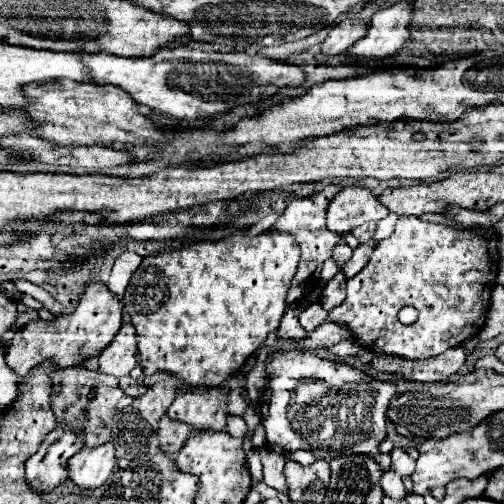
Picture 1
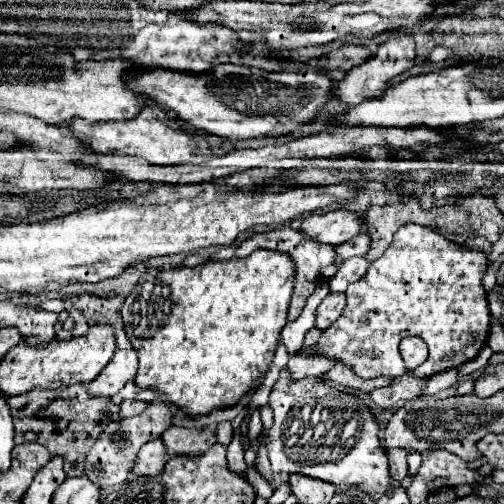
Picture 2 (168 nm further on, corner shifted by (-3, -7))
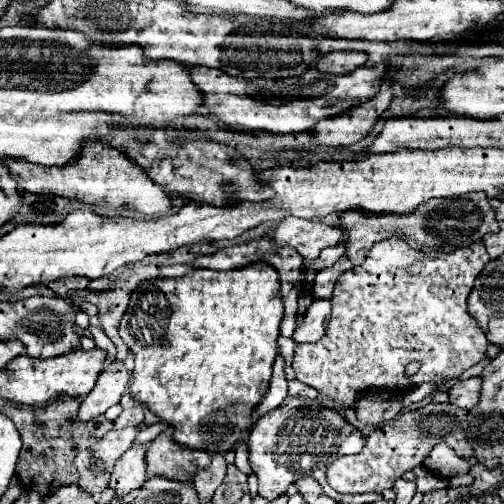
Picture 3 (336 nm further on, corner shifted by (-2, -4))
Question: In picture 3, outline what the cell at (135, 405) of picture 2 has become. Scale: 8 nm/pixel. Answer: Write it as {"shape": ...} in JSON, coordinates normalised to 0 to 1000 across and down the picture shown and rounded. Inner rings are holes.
{"shape":[[[270,802],[234,825],[234,833],[226,837],[226,853],[242,853],[254,845],[278,845],[282,837],[286,837],[286,806]]]}

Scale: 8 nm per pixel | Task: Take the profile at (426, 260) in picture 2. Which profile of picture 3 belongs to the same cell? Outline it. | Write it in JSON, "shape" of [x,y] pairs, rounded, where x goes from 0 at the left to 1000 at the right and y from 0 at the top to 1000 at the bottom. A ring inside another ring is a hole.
{"shape":[[[794,472],[746,480],[714,528],[694,532],[671,552],[655,591],[659,631],[651,639],[647,667],[639,667],[631,679],[587,687],[579,714],[587,750],[663,794],[667,810],[706,810],[706,798],[718,782],[754,778],[774,790],[802,778],[806,770],[829,770],[845,758],[873,766],[909,750],[921,734],[960,714],[964,702],[968,675],[948,651],[944,635],[937,635],[929,623],[925,595],[944,548],[956,540],[968,516],[972,508],[956,480],[940,480],[893,504],[833,500],[813,492]],[[821,714],[837,718],[837,726],[821,746],[806,746],[802,730]]]}

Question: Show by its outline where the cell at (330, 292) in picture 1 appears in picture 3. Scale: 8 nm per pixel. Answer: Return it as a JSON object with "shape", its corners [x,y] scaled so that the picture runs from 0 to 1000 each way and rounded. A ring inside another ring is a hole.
{"shape":[[[623,595],[615,603],[615,611],[603,623],[599,643],[587,647],[579,671],[595,683],[595,679],[623,679],[631,671],[639,671],[647,647],[655,635],[655,595]]]}

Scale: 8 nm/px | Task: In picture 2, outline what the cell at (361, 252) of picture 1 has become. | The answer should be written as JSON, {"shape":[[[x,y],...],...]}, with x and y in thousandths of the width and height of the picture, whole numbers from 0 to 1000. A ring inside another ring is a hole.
{"shape":[[[724,510],[688,514],[688,518],[673,530],[673,538],[665,542],[665,550],[653,554],[653,573],[657,573],[657,577],[669,577],[669,581],[673,581],[673,577],[685,577],[696,562],[712,558],[712,554],[724,546],[728,530],[732,530],[732,518],[728,518]]]}

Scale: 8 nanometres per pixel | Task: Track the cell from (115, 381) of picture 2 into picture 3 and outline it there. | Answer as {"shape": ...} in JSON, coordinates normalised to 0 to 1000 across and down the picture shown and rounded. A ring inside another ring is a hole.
{"shape":[[[222,718],[210,734],[198,738],[187,774],[163,794],[155,829],[163,837],[179,837],[190,825],[202,825],[218,806],[238,798],[250,766],[258,758],[258,738],[250,734],[246,718]]]}

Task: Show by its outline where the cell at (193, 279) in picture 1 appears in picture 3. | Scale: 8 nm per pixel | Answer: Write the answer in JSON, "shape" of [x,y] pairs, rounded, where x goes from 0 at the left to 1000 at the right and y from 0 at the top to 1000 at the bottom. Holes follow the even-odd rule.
{"shape":[[[500,524],[488,532],[472,532],[472,536],[452,536],[452,540],[433,540],[433,536],[381,536],[361,552],[329,552],[329,556],[290,556],[282,560],[254,603],[254,615],[238,639],[238,671],[250,679],[250,687],[258,690],[258,698],[266,702],[266,734],[262,734],[262,762],[258,762],[258,786],[278,798],[290,802],[298,817],[306,817],[321,837],[337,841],[345,849],[345,877],[365,885],[365,889],[381,889],[381,893],[409,893],[417,901],[429,897],[452,897],[464,893],[468,881],[476,881],[488,865],[488,857],[496,857],[500,849],[500,813],[516,802],[516,794],[524,790],[532,766],[536,766],[536,746],[540,746],[540,726],[544,714],[552,706],[552,651],[556,651],[556,635],[560,635],[560,591],[556,591],[556,563],[552,563],[552,544],[544,544],[544,532],[536,532],[532,524]]]}

